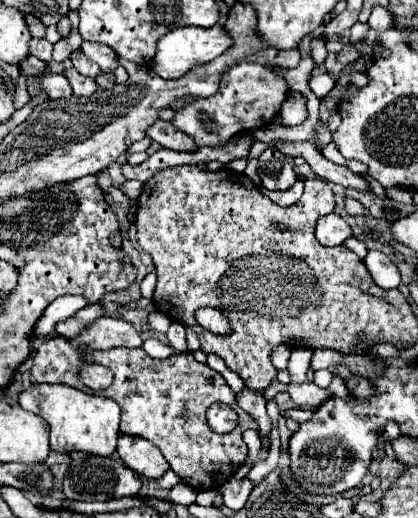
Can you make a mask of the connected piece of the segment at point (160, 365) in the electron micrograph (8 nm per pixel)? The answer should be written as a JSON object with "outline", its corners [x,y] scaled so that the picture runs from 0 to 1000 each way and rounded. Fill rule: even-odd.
{"outline":[[[273,670],[258,678],[225,678],[211,685],[225,701],[258,708],[273,720],[273,739],[237,755],[237,763],[273,770],[292,790],[287,832],[297,840],[325,840],[364,851],[383,863],[407,902],[431,917],[440,932],[464,944],[522,944],[560,909],[584,894],[593,867],[579,851],[589,828],[617,828],[612,813],[569,786],[560,755],[541,743],[536,728],[464,693],[459,681],[416,685],[402,693],[364,693],[340,670]],[[507,778],[536,778],[569,790],[574,817],[545,840],[517,840],[493,817],[493,790]]]}

